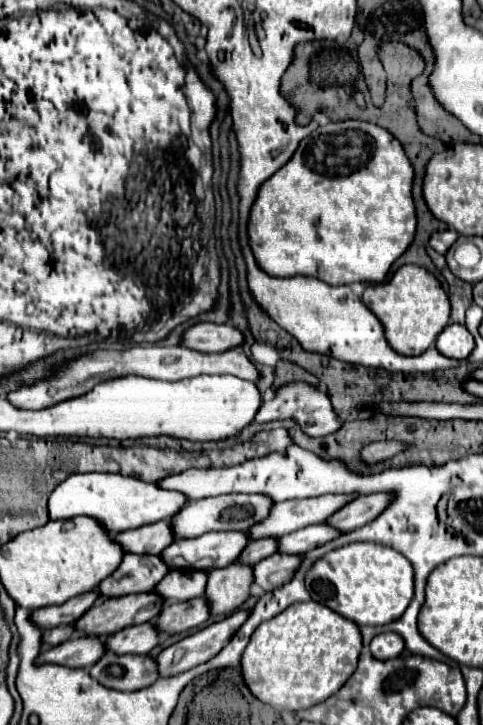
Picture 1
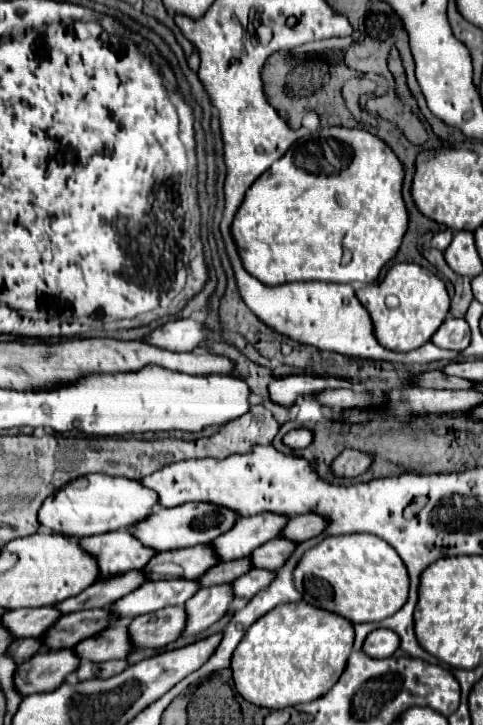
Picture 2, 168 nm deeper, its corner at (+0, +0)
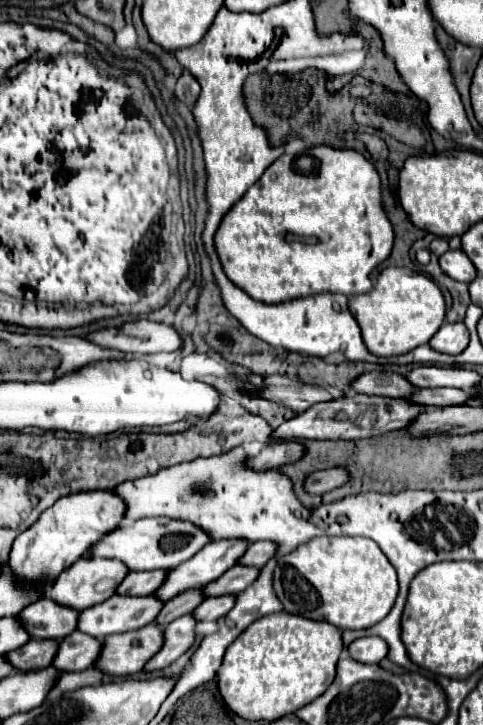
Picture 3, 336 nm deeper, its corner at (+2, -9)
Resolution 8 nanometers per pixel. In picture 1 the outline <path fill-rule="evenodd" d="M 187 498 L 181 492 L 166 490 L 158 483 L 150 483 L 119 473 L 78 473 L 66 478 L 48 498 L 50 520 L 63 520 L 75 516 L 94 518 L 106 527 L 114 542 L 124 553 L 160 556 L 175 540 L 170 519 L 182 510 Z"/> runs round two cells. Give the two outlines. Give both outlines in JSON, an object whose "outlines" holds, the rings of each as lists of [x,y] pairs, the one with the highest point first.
{"outlines":[[[[78,473],[66,478],[48,498],[50,520],[63,520],[75,516],[94,518],[106,527],[112,536],[152,522],[168,521],[182,510],[187,498],[181,492],[166,490],[158,483],[150,483],[119,473]]],[[[169,520],[119,532],[113,537],[124,553],[155,556],[160,556],[175,540]]]]}

